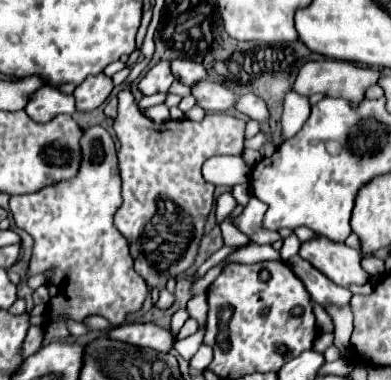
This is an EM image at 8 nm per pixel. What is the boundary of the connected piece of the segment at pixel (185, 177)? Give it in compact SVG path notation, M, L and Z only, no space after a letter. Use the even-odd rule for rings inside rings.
M121 89L117 99L119 99L119 113L113 123L113 129L121 143L117 157L123 179L123 205L115 215L115 227L129 241L131 255L135 259L135 269L151 285L153 301L157 301L159 287L165 287L165 281L169 277L177 277L195 261L199 241L203 237L203 225L213 207L215 185L203 179L201 165L213 155L241 155L245 121L225 113L207 113L205 121L201 123L181 119L181 121L167 121L163 125L157 125L145 119L143 115L139 115L139 109L135 109L135 97L129 89Z

